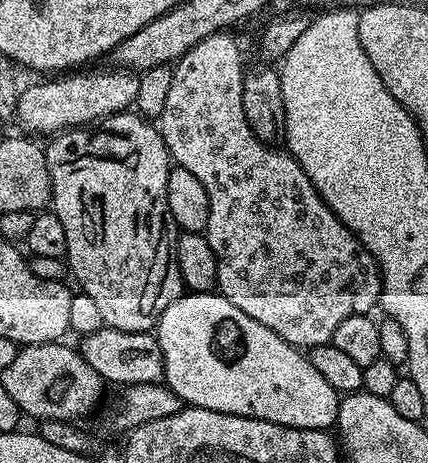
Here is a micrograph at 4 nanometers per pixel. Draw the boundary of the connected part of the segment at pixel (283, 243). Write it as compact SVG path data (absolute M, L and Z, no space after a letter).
M225 29L214 31L213 34L203 37L199 45L192 47L187 54L177 60L173 67L171 89L167 93L167 101L163 104L163 113L159 117L159 130L169 150L170 160L176 166L188 169L202 183L203 189L207 189L209 212L203 234L205 240L211 245L211 253L215 253L216 290L220 295L227 297L227 301L231 301L235 309L243 309L247 317L255 317L259 325L267 325L271 333L279 333L279 337L283 337L283 341L287 341L292 347L308 349L324 343L332 343L335 329L339 329L340 323L347 321L347 317L368 315L374 310L372 307L376 308L380 304L381 268L377 266L372 253L357 240L355 233L351 233L351 229L347 229L347 225L343 225L343 221L335 217L335 213L323 201L315 185L311 185L307 173L303 173L299 161L295 161L295 157L289 154L288 150L280 146L277 148L277 145L270 145L266 140L255 137L255 133L251 133L251 125L247 125L247 117L243 117L243 81L247 67L246 64L241 64L241 47L237 44L236 37L228 35L229 33Z

